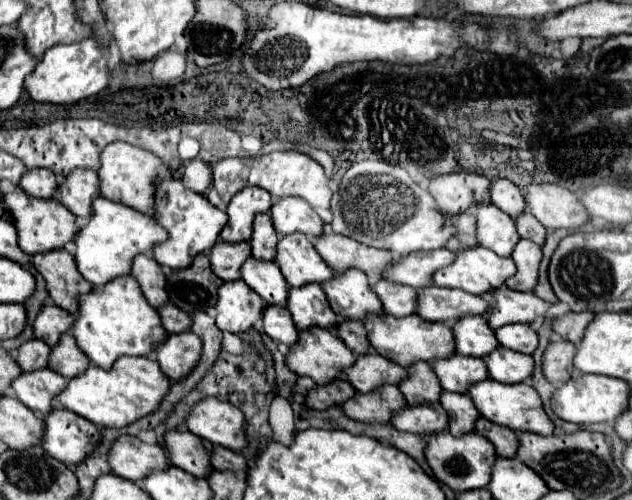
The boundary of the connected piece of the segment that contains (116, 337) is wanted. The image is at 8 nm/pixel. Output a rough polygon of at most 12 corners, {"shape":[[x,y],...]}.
{"shape":[[133,276],[83,294],[71,334],[99,368],[167,336]]}

